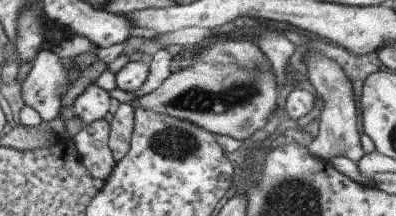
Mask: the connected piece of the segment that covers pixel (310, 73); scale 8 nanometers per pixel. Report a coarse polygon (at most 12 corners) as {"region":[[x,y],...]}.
{"region":[[307,50],[303,69],[323,99],[315,158],[364,156],[354,88],[338,62]]}

